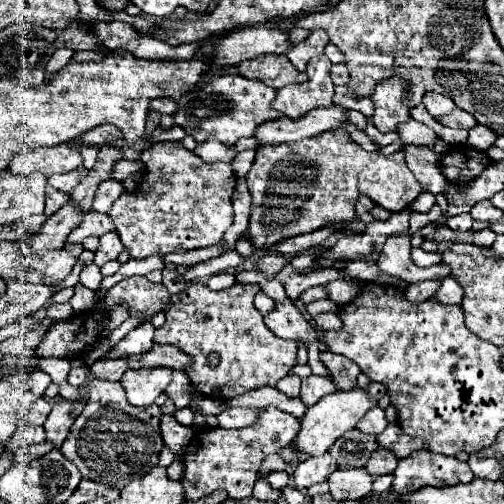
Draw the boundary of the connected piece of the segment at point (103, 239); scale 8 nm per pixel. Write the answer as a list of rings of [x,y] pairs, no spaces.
[[[112,230],[112,232],[104,234],[104,236],[100,236],[100,248],[96,252],[94,264],[102,266],[102,264],[106,264],[110,260],[118,260],[118,256],[120,256],[122,250],[124,250],[124,246],[120,242],[120,236],[116,234],[116,230]]]

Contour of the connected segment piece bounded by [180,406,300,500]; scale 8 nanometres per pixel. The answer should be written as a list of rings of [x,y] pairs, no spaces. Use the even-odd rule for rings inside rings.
[[[274,406],[262,408],[252,426],[238,430],[212,428],[198,432],[182,456],[184,476],[180,484],[184,486],[184,498],[198,500],[212,494],[214,490],[226,490],[232,500],[250,498],[264,458],[268,454],[280,454],[284,448],[288,448],[298,436],[298,432],[300,432],[298,418]]]

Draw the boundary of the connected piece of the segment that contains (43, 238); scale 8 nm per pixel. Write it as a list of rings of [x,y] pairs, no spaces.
[[[68,200],[56,214],[52,214],[46,220],[46,226],[42,226],[42,234],[38,238],[28,240],[28,246],[36,254],[44,254],[46,250],[62,248],[66,236],[76,226],[80,226],[80,222],[84,220],[84,216],[86,216],[86,212],[80,206],[76,206],[74,200]]]

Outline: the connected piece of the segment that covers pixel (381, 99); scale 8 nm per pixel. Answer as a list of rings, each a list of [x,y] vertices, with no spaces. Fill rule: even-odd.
[[[392,76],[386,82],[378,82],[370,100],[374,102],[374,126],[380,132],[392,132],[398,124],[410,120],[410,98],[408,98],[410,82]]]

